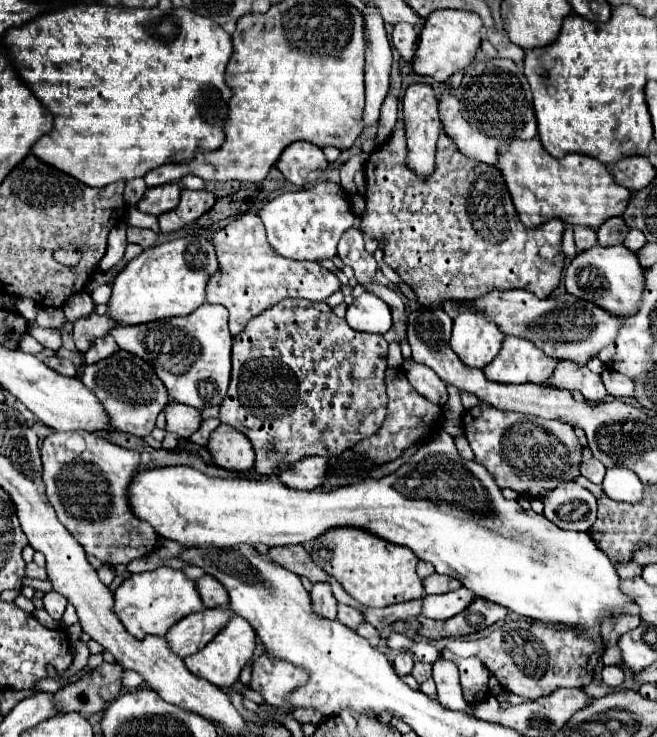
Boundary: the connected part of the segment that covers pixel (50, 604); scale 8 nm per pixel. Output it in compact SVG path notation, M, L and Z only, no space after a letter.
M49 591L49 593L45 593L43 603L45 603L45 611L47 611L55 621L59 621L59 619L63 617L63 611L65 611L65 605L67 605L67 599L65 599L63 595L59 595L57 591Z

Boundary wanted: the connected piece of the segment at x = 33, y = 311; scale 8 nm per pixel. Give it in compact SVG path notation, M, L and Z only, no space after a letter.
M17 299L15 307L27 321L35 321L35 317L37 317L37 303L33 299Z

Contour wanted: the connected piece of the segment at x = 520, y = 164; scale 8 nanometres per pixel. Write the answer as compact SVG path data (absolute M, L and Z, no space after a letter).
M537 137L529 141L513 139L509 145L503 145L503 149L499 149L497 169L505 179L521 223L527 227L539 227L557 217L565 223L597 231L607 219L623 215L623 209L631 199L631 193L613 181L601 161L579 153L555 159L543 149Z

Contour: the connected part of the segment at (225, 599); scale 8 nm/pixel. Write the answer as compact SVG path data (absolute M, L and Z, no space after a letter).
M203 575L195 581L195 587L199 591L199 597L203 601L205 607L221 607L221 605L227 605L229 603L229 595L227 591L223 589L223 585L211 577L211 575Z

